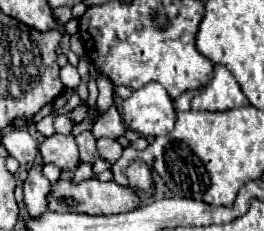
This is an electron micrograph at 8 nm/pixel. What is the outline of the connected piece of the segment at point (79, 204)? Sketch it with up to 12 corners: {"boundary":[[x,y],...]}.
{"boundary":[[59,178],[47,210],[121,214],[139,206],[115,182]]}

